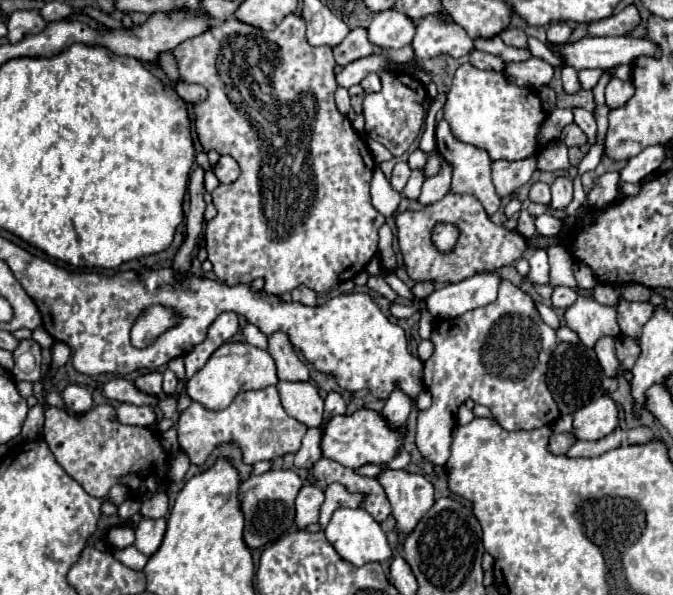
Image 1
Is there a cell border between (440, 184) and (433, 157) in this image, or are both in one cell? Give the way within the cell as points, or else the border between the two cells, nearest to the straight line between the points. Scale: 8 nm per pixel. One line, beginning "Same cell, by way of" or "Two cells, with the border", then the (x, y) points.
Two cells, with the border (425, 179), (431, 178), (432, 176), (436, 176), (436, 174), (439, 174), (445, 161)

